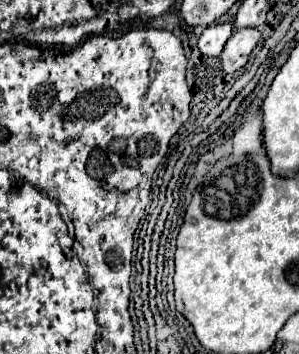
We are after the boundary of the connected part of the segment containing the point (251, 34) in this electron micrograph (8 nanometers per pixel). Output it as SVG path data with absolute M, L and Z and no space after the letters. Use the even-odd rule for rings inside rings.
M240 28L234 30L232 38L226 42L220 60L224 72L238 72L246 66L250 52L256 48L256 44L262 40L262 32L258 28Z

